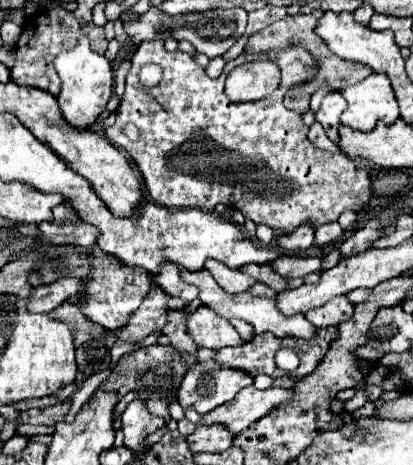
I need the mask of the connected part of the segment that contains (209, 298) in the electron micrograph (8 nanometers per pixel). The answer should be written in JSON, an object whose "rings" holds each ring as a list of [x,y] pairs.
{"rings":[[[181,269],[181,277],[187,281],[187,283],[193,283],[193,285],[197,285],[199,289],[201,289],[201,293],[199,293],[199,299],[207,305],[207,307],[211,307],[215,313],[219,313],[221,317],[227,317],[227,319],[241,319],[241,321],[247,321],[249,325],[253,325],[253,329],[255,329],[255,335],[259,335],[259,333],[267,333],[267,331],[271,331],[273,335],[277,335],[277,337],[293,337],[293,339],[313,339],[315,337],[315,333],[317,333],[317,327],[311,323],[311,321],[307,321],[305,317],[303,317],[303,313],[297,313],[297,315],[293,315],[293,317],[285,317],[279,309],[277,309],[277,291],[273,291],[271,287],[267,287],[267,285],[261,285],[261,283],[257,283],[257,285],[253,285],[253,289],[249,289],[249,291],[245,291],[245,293],[237,293],[237,295],[231,295],[231,293],[227,293],[227,291],[223,291],[219,285],[217,285],[217,281],[209,275],[209,271],[207,269],[201,269],[201,271],[187,271],[187,269]]]}

